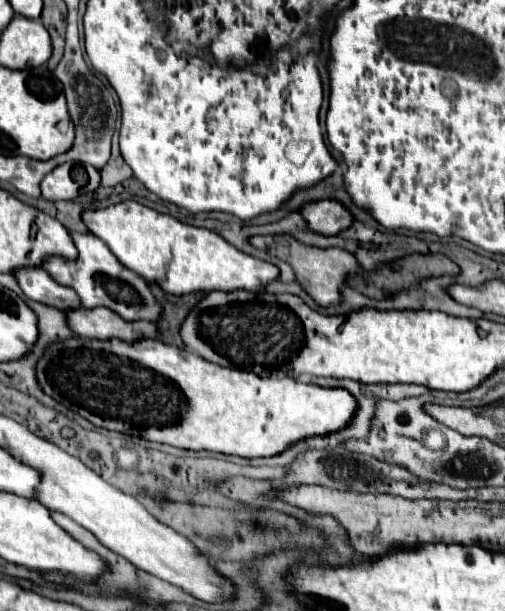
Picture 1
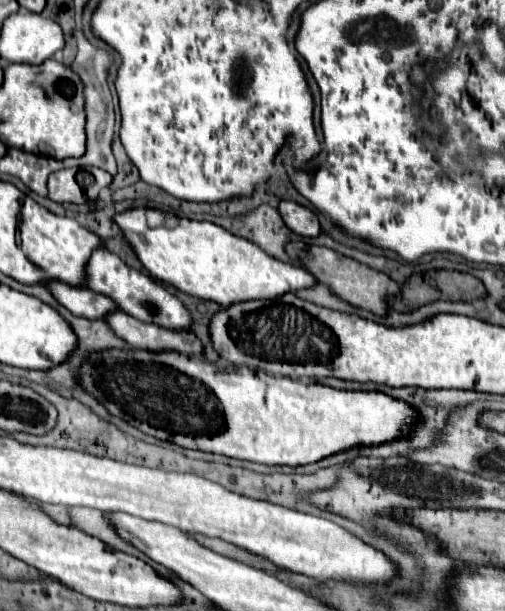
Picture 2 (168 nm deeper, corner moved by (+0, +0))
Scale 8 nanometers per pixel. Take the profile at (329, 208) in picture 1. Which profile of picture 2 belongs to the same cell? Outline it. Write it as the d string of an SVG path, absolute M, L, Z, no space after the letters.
M284 200L284 202L280 202L278 210L280 210L280 216L284 218L286 226L292 232L306 236L306 238L316 238L322 234L322 226L318 222L318 216L310 208Z

